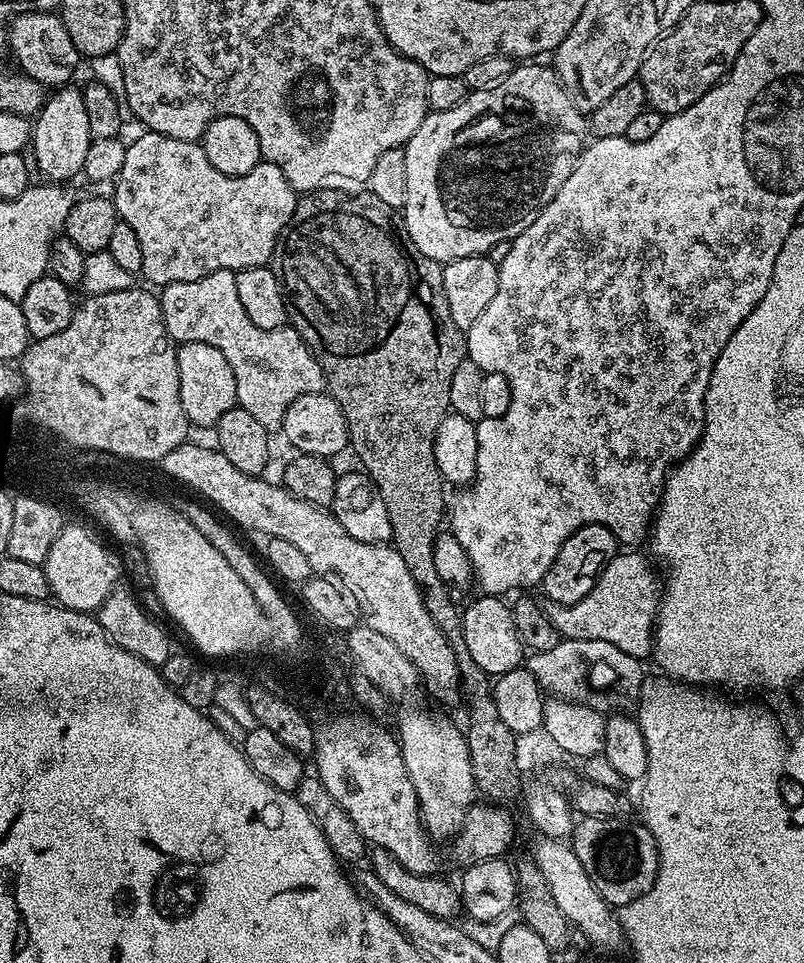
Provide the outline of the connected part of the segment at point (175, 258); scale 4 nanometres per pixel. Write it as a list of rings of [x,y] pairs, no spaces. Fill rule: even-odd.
[[[147,130],[126,147],[122,170],[116,176],[114,203],[117,217],[134,230],[138,246],[142,246],[142,276],[152,286],[174,282],[194,282],[218,270],[237,273],[241,268],[265,266],[288,227],[298,203],[298,193],[290,186],[286,174],[278,166],[262,162],[250,174],[231,176],[210,166],[203,147],[195,140],[179,140]]]

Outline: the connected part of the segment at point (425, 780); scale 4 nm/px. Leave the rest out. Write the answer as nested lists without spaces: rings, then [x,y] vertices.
[[[412,708],[400,716],[400,756],[406,762],[410,782],[414,782],[416,800],[420,803],[420,819],[424,831],[433,841],[455,837],[464,826],[468,809],[477,795],[468,738],[448,720],[439,720],[420,708]]]

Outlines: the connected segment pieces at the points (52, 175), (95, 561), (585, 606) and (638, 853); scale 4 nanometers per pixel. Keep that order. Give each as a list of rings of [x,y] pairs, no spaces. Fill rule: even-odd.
[[[59,87],[55,91],[57,94],[45,101],[34,120],[30,146],[34,148],[39,170],[52,182],[68,182],[76,174],[78,176],[83,171],[86,154],[93,141],[83,91],[79,87],[72,87]]]
[[[65,523],[63,530],[54,538],[50,554],[46,554],[43,565],[49,593],[55,603],[75,612],[95,613],[106,602],[106,598],[117,587],[120,572],[116,560],[80,524]]]
[[[640,550],[617,554],[606,570],[602,570],[594,590],[590,590],[586,598],[569,605],[552,604],[547,609],[550,622],[554,622],[563,639],[610,642],[610,646],[618,646],[618,650],[637,658],[653,655],[654,625],[660,611],[662,584],[660,588],[660,576],[652,569],[653,561],[636,551]]]
[[[586,816],[575,821],[570,847],[590,874],[590,882],[609,906],[619,906],[642,898],[654,886],[660,865],[660,851],[650,830],[642,822],[618,816]]]

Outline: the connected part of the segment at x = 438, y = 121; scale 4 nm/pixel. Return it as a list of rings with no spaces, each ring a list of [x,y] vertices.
[[[524,62],[513,67],[512,73],[498,86],[490,90],[469,91],[468,96],[458,106],[441,112],[429,111],[427,118],[414,130],[414,134],[404,145],[404,157],[406,158],[406,202],[402,209],[402,228],[408,237],[422,250],[425,261],[435,261],[437,264],[446,265],[458,258],[470,258],[471,256],[483,256],[490,250],[490,246],[498,246],[498,242],[513,241],[526,226],[538,218],[538,214],[558,194],[562,182],[570,178],[574,166],[580,160],[580,154],[586,147],[584,140],[584,128],[586,132],[585,113],[579,112],[574,102],[568,97],[568,92],[562,86],[562,82],[556,77],[551,67],[543,68],[540,62]]]

